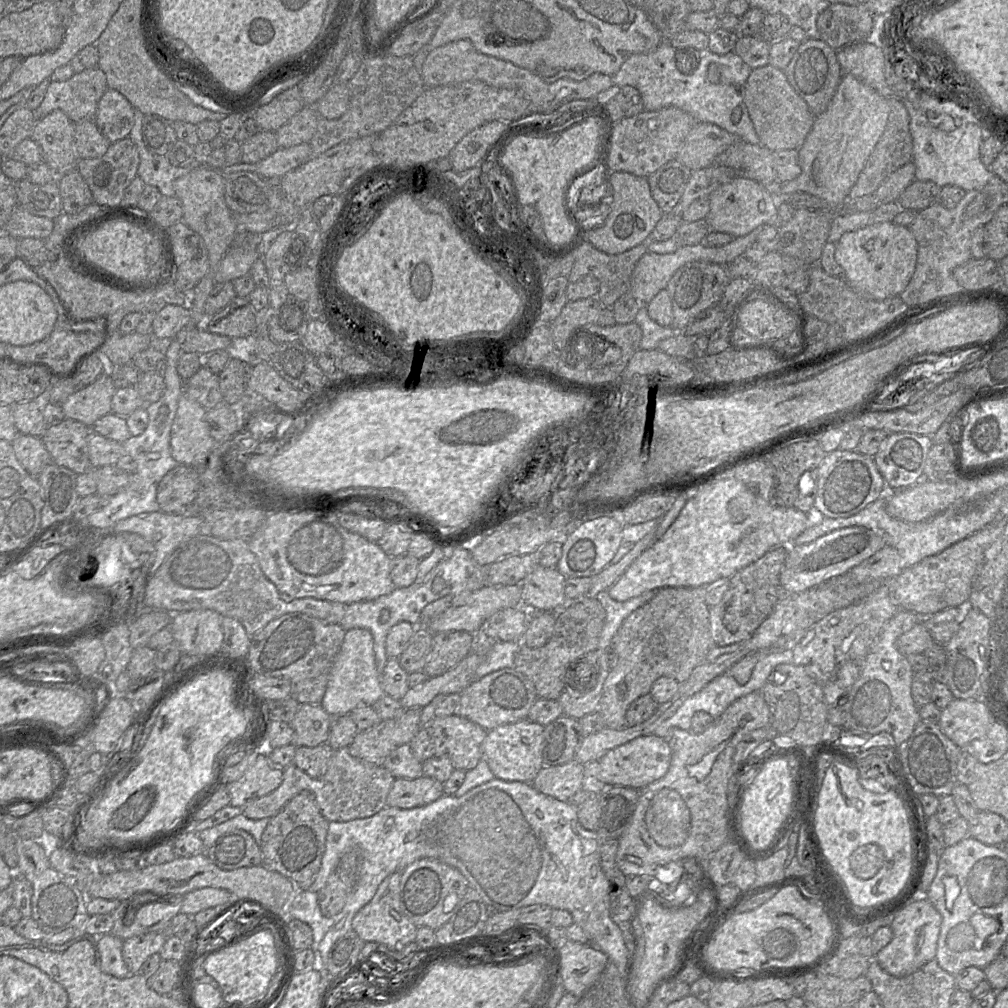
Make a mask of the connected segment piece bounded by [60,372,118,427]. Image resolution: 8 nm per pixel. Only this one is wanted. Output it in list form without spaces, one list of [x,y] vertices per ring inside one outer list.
[[[108,372],[81,390],[70,395],[61,405],[65,417],[91,427],[98,419],[112,412],[112,399],[117,391]]]

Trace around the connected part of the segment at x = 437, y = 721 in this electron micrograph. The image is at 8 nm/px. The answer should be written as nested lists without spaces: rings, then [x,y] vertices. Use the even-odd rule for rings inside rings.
[[[458,715],[434,717],[426,727],[434,744],[434,755],[450,759],[455,769],[468,771],[483,758],[482,743],[487,730]]]

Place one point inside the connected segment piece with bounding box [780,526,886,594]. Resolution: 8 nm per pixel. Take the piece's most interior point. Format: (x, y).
(806, 566)

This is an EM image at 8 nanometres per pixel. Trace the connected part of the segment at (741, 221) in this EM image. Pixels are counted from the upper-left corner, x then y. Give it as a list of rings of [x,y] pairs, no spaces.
[[[741,176],[713,191],[709,196],[709,203],[710,211],[706,219],[711,230],[728,233],[734,238],[745,236],[760,226],[772,223],[778,212],[778,201],[765,186]]]

